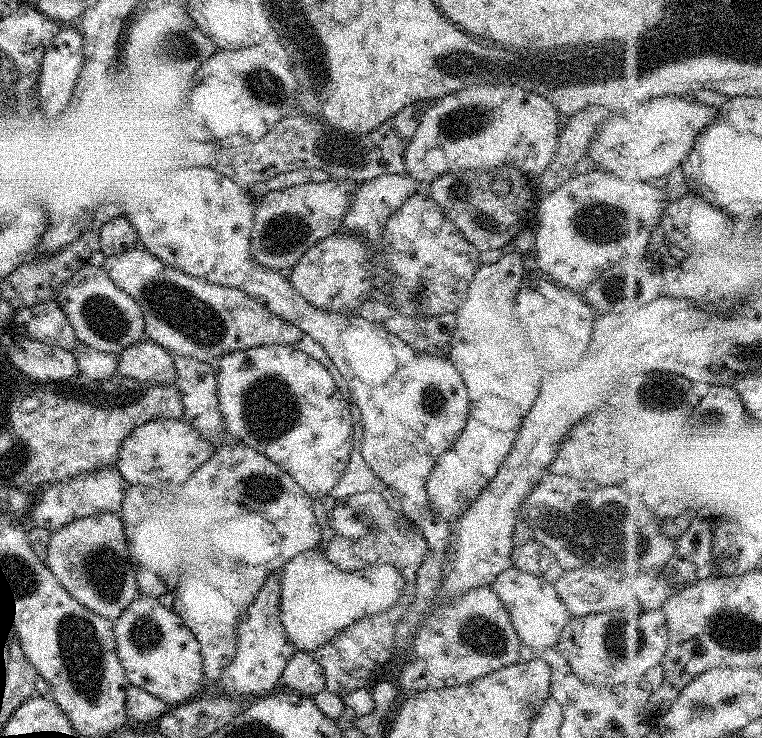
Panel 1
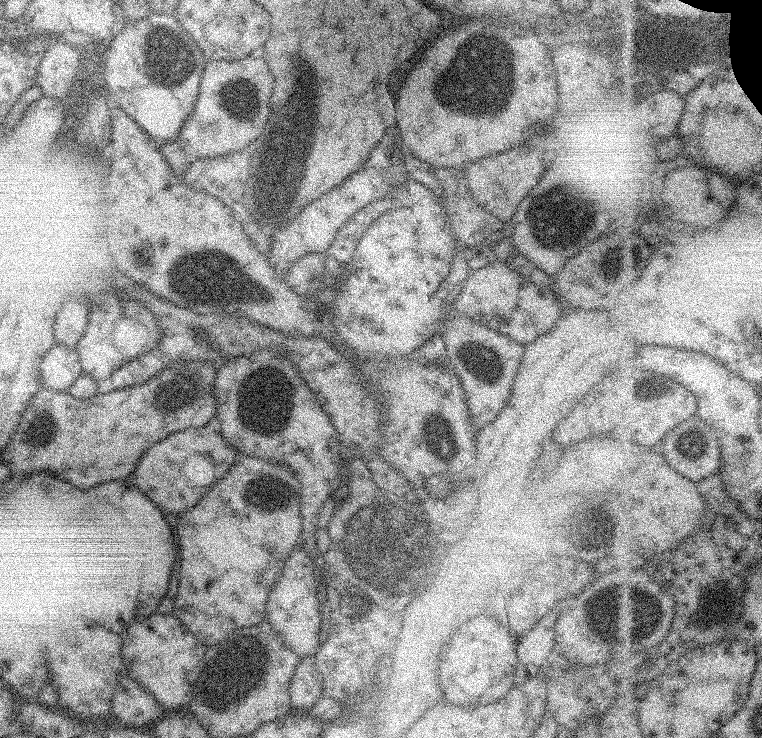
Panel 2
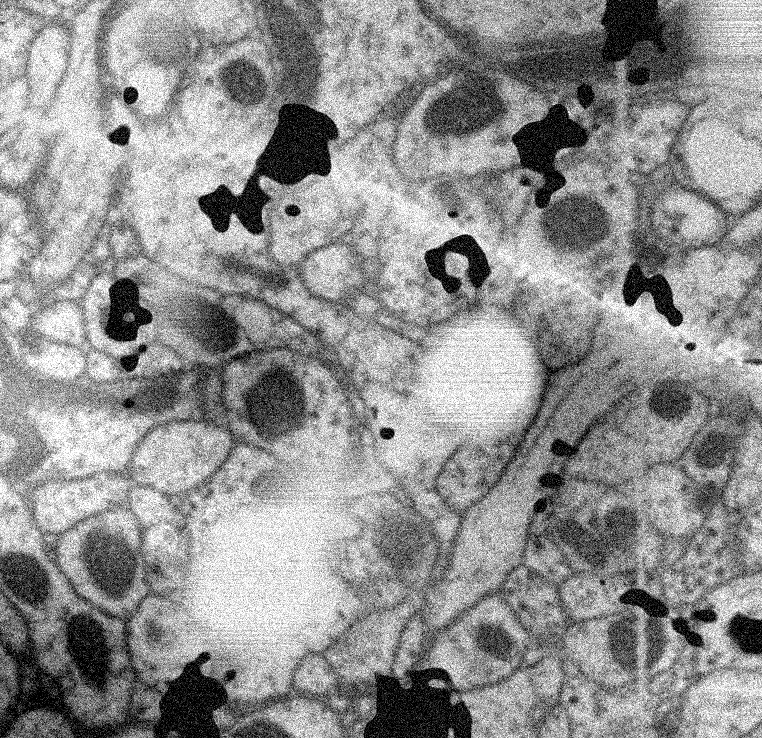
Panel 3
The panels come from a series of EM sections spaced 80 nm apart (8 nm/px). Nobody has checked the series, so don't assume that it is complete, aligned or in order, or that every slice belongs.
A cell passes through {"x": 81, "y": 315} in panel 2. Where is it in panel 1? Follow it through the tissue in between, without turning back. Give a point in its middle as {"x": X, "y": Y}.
{"x": 46, "y": 324}

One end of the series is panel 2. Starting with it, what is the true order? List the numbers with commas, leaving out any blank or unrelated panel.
2, 3, 1

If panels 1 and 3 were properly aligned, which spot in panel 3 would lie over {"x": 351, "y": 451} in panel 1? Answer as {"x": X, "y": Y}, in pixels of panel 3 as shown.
{"x": 362, "y": 455}

